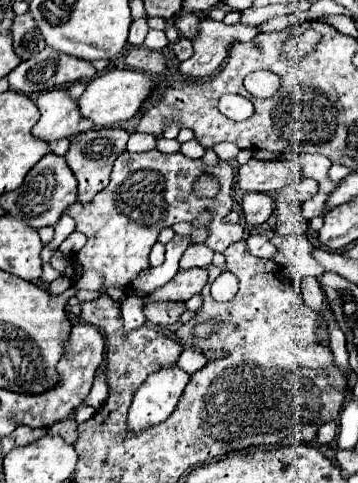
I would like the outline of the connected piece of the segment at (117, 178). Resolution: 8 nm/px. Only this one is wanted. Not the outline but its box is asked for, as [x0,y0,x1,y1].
[67,150,243,288]

